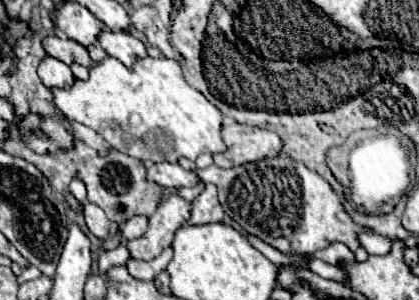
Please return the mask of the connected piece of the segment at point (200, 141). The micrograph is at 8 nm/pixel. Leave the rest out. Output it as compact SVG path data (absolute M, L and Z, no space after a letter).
M106 57L90 67L86 81L74 79L66 89L50 89L54 105L68 119L92 127L112 149L142 161L170 161L178 157L196 159L200 153L222 153L226 149L220 127L222 113L196 89L192 89L174 59L144 57L132 67Z

